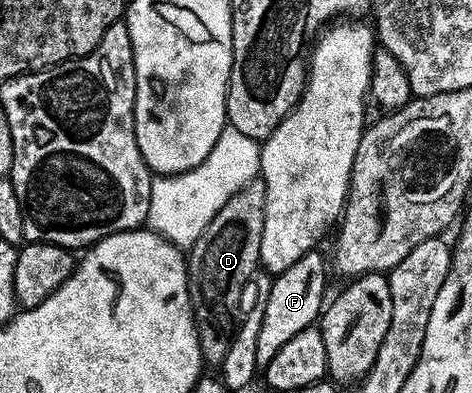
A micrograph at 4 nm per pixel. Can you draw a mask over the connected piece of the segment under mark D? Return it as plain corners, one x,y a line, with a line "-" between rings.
254,180
219,208
211,224
207,224
205,231
188,247
189,305
193,308
193,321
197,323
201,357
213,368
220,367
227,356
234,327
238,325
243,310
241,297
245,294
245,285
261,266
264,215
265,183

